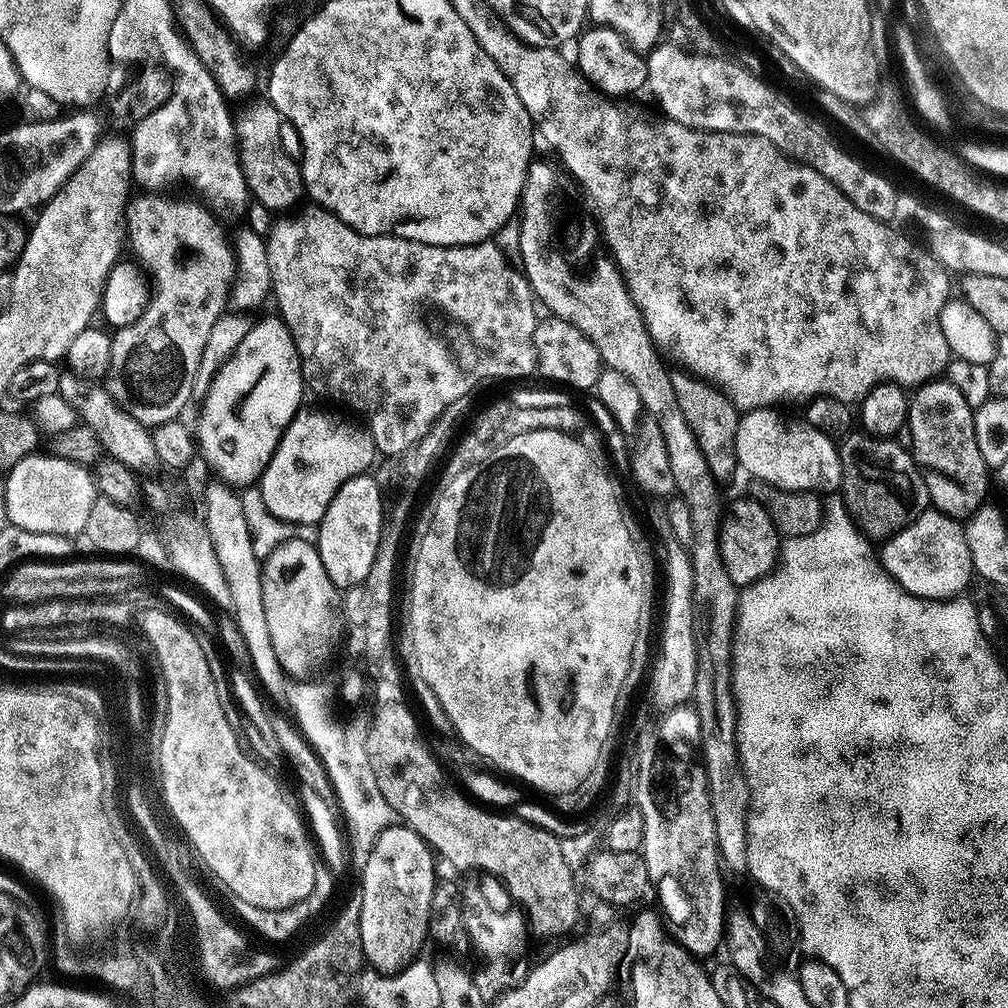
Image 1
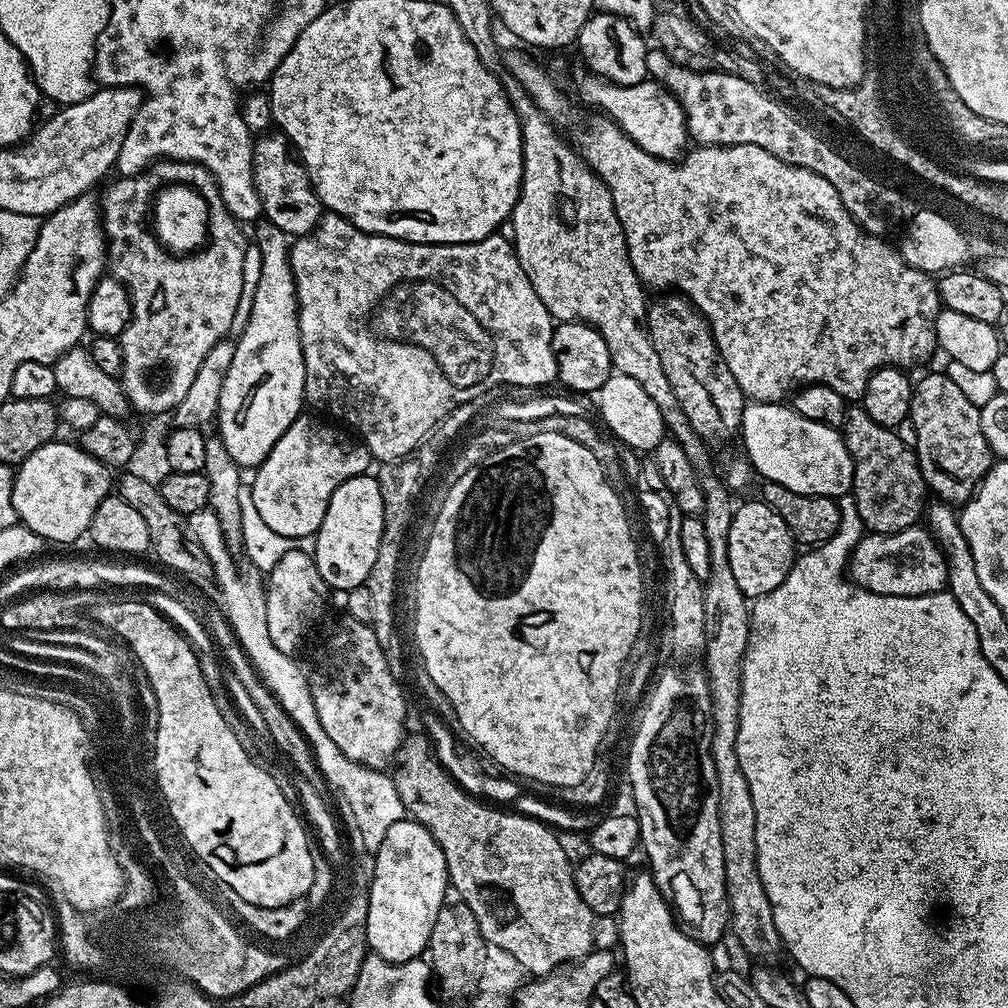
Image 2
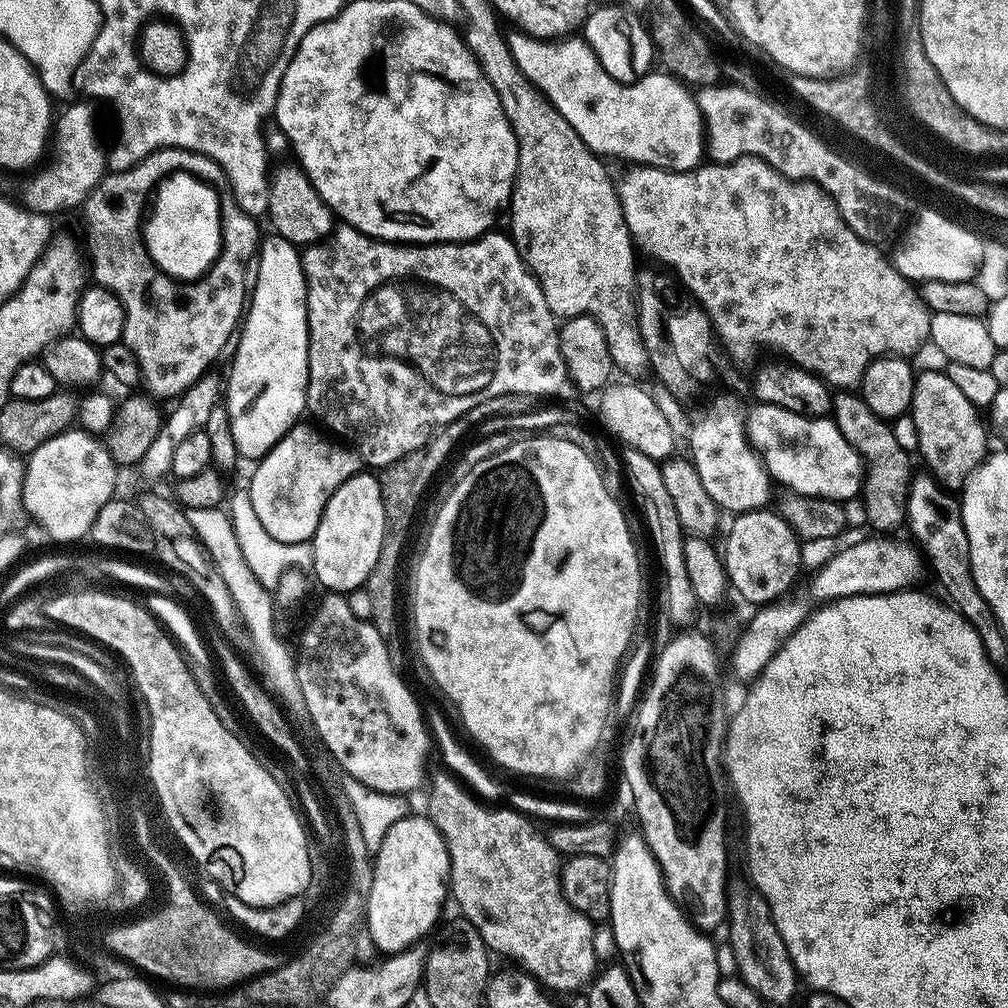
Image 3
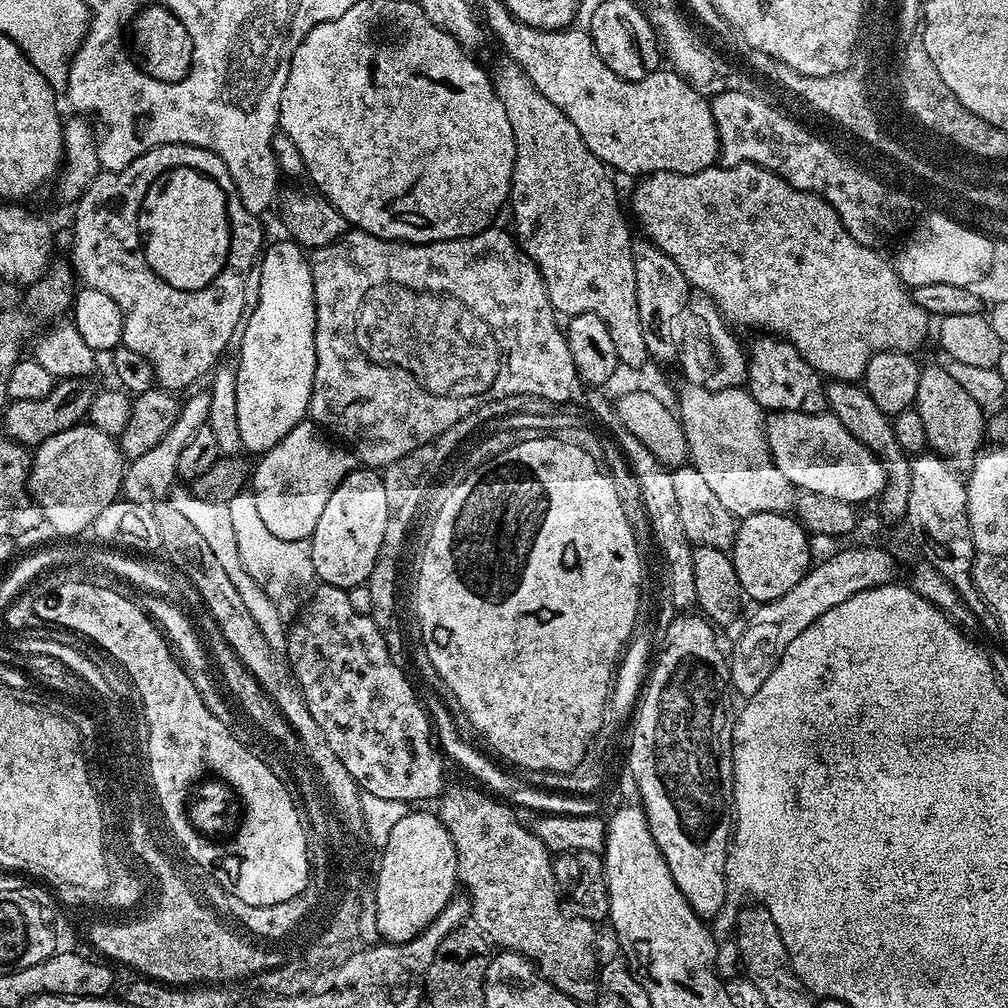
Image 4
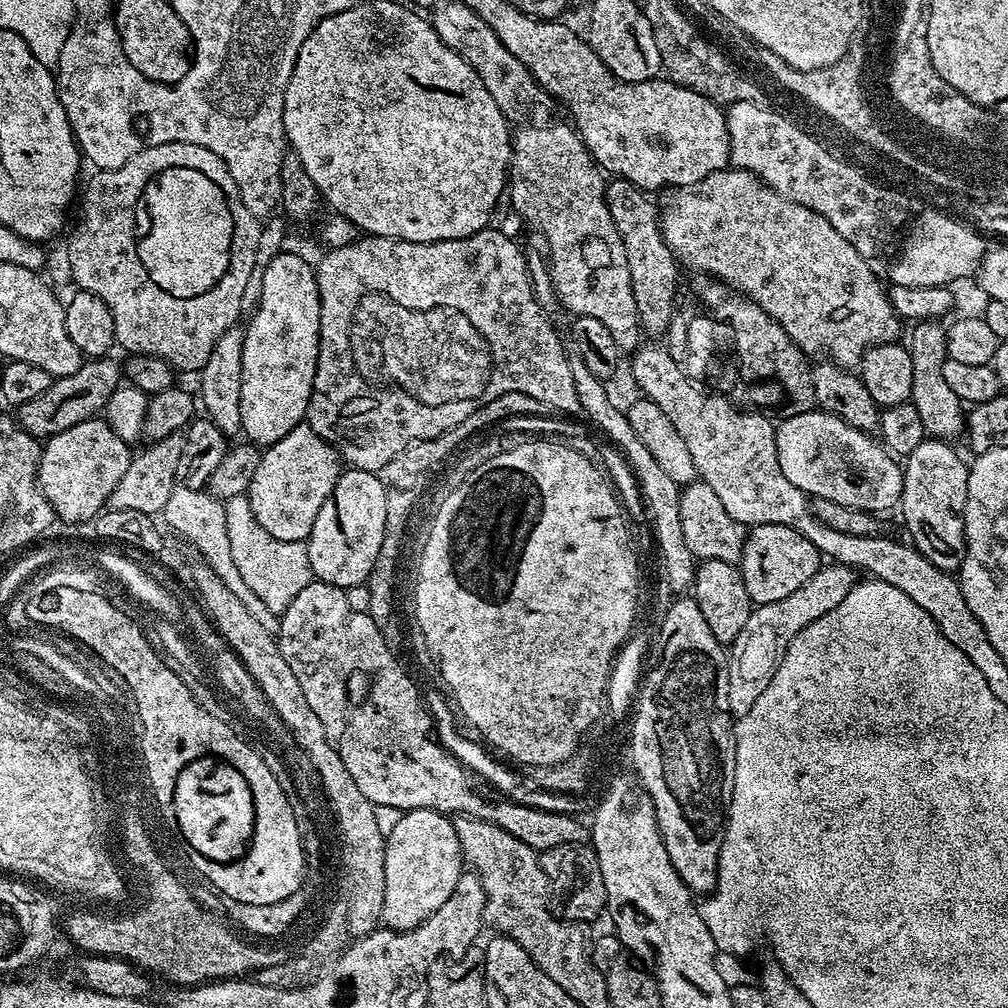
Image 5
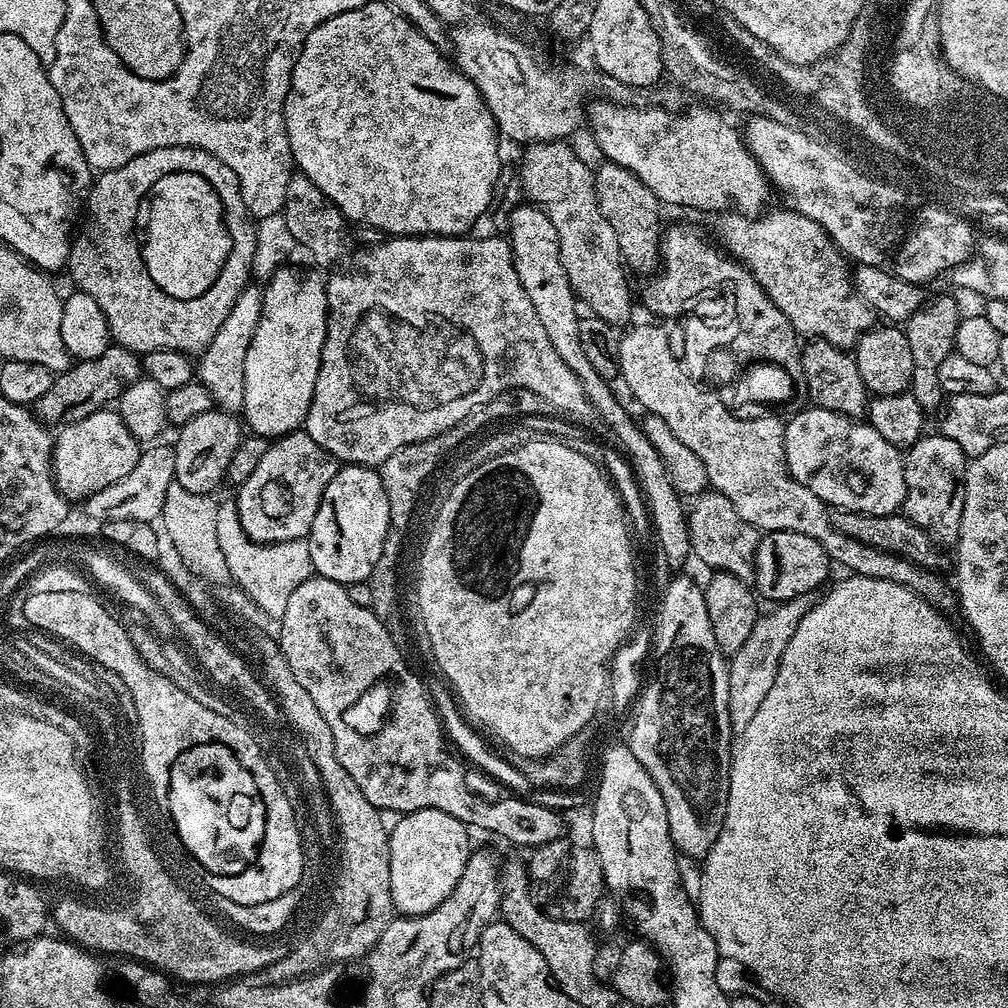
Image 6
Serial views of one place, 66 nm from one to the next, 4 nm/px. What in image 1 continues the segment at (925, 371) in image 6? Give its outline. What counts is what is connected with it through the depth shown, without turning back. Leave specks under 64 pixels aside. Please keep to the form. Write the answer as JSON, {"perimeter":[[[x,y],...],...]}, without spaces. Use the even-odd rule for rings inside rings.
{"perimeter":[[[947,378],[929,380],[927,384],[919,385],[911,393],[906,431],[912,435],[910,451],[924,474],[928,502],[935,511],[964,522],[978,509],[984,507],[989,499],[990,469],[986,466],[986,462],[982,462],[982,453],[978,450],[977,439],[974,438],[974,409],[966,402],[966,398],[962,398],[961,392]]]}

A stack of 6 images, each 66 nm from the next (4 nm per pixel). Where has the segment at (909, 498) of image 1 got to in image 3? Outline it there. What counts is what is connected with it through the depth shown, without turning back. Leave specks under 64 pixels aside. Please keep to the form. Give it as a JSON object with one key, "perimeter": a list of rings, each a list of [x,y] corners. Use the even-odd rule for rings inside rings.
{"perimeter":[[[840,390],[832,398],[831,419],[835,420],[838,430],[842,430],[842,438],[854,446],[854,450],[859,454],[864,462],[864,482],[862,485],[862,501],[864,500],[864,516],[868,519],[868,524],[872,528],[877,528],[877,533],[892,534],[896,527],[905,523],[908,515],[908,491],[912,485],[914,469],[910,461],[910,453],[902,446],[898,446],[898,438],[894,438],[892,426],[889,421],[878,418],[870,406],[852,390]]]}

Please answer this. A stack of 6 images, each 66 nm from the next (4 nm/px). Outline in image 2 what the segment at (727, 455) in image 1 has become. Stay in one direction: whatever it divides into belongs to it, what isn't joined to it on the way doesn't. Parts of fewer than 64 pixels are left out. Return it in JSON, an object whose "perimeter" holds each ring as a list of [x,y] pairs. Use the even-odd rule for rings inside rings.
{"perimeter":[[[660,294],[656,301],[649,303],[646,308],[646,323],[650,342],[654,342],[654,350],[658,352],[658,359],[662,362],[662,370],[666,373],[666,382],[674,390],[674,398],[678,398],[682,414],[686,414],[686,422],[709,446],[724,444],[731,436],[735,437],[740,430],[740,419],[744,413],[746,397],[744,391],[734,382],[734,374],[720,359],[720,351],[716,349],[716,340],[712,337],[712,330],[707,320],[697,312],[692,301],[679,294]]]}

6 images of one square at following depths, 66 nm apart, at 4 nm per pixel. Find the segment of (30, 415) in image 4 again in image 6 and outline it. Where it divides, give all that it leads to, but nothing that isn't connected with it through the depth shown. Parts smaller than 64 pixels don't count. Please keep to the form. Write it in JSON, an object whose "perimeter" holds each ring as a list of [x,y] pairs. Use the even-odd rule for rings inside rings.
{"perimeter":[[[110,346],[106,354],[98,354],[98,358],[77,360],[64,372],[53,379],[50,390],[38,398],[34,406],[34,415],[45,426],[63,426],[82,422],[82,418],[90,418],[90,414],[103,412],[109,406],[115,405],[126,390],[128,384],[133,384],[142,376],[142,360],[137,353],[129,348]]]}

